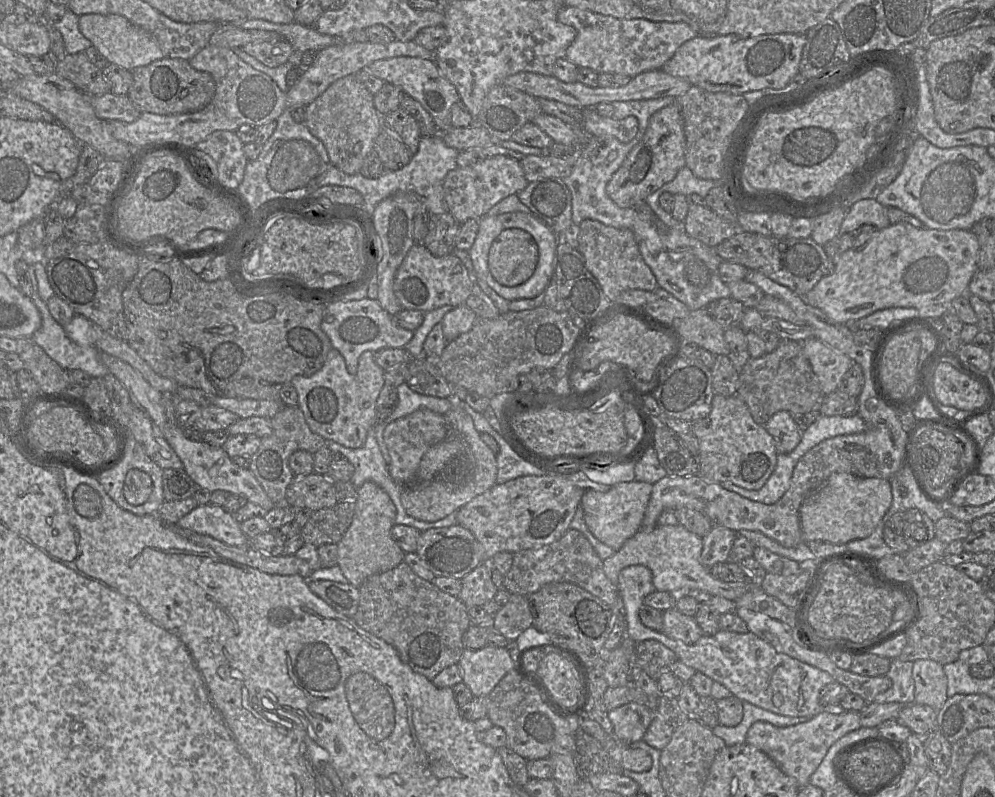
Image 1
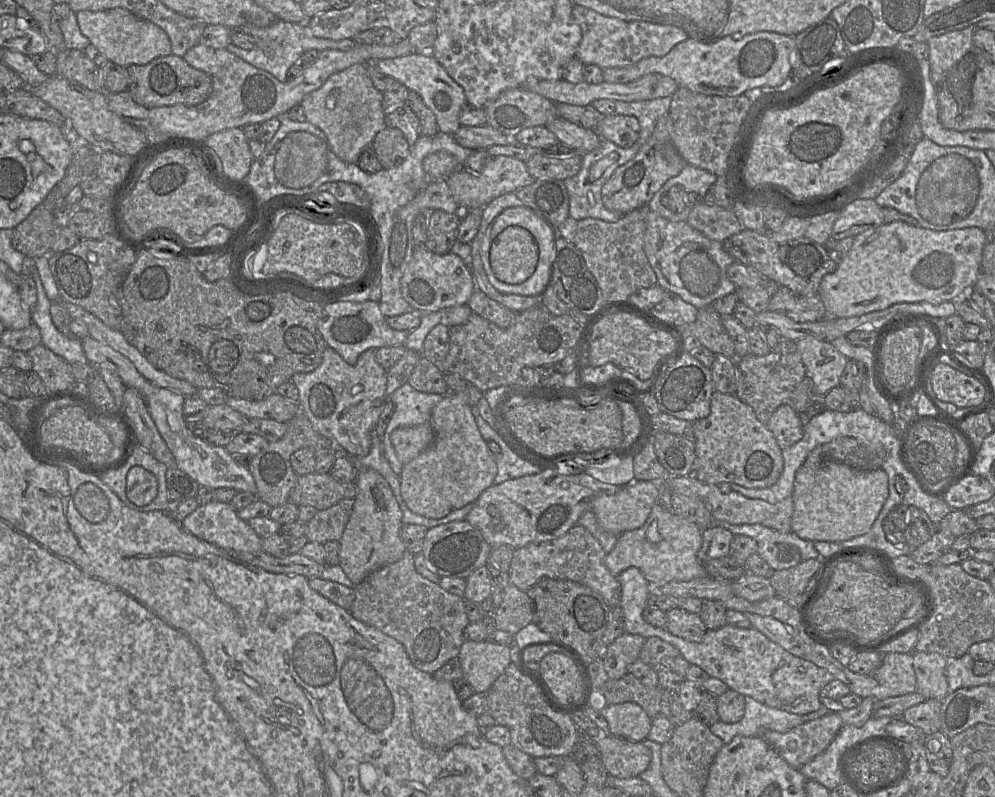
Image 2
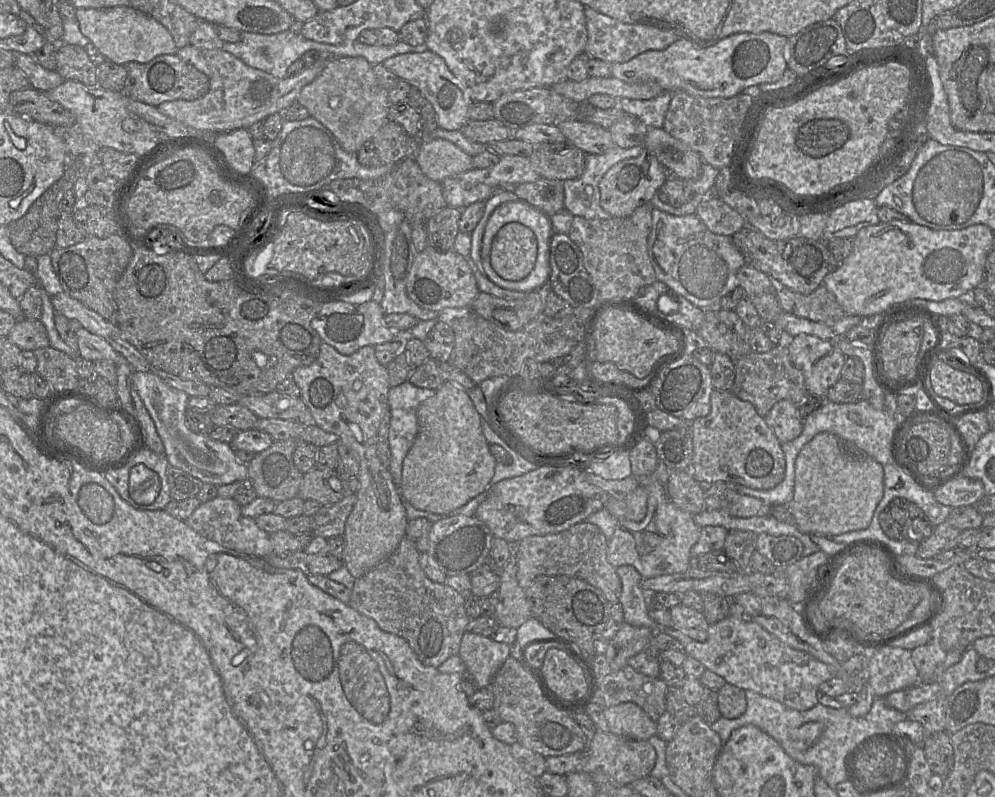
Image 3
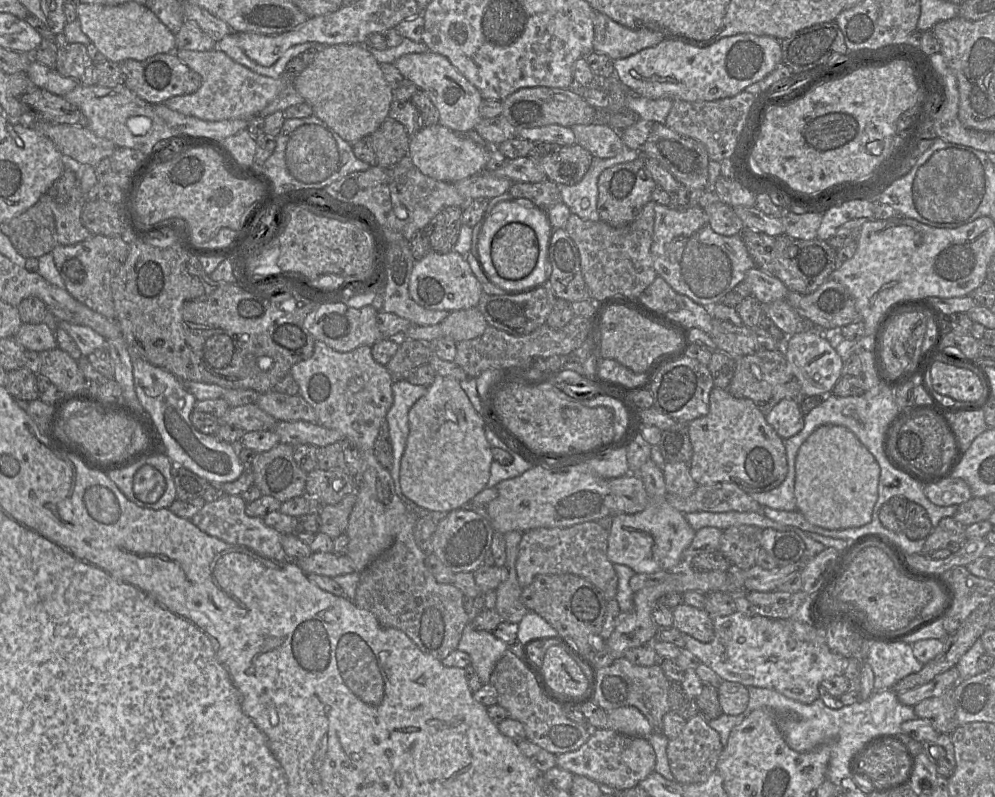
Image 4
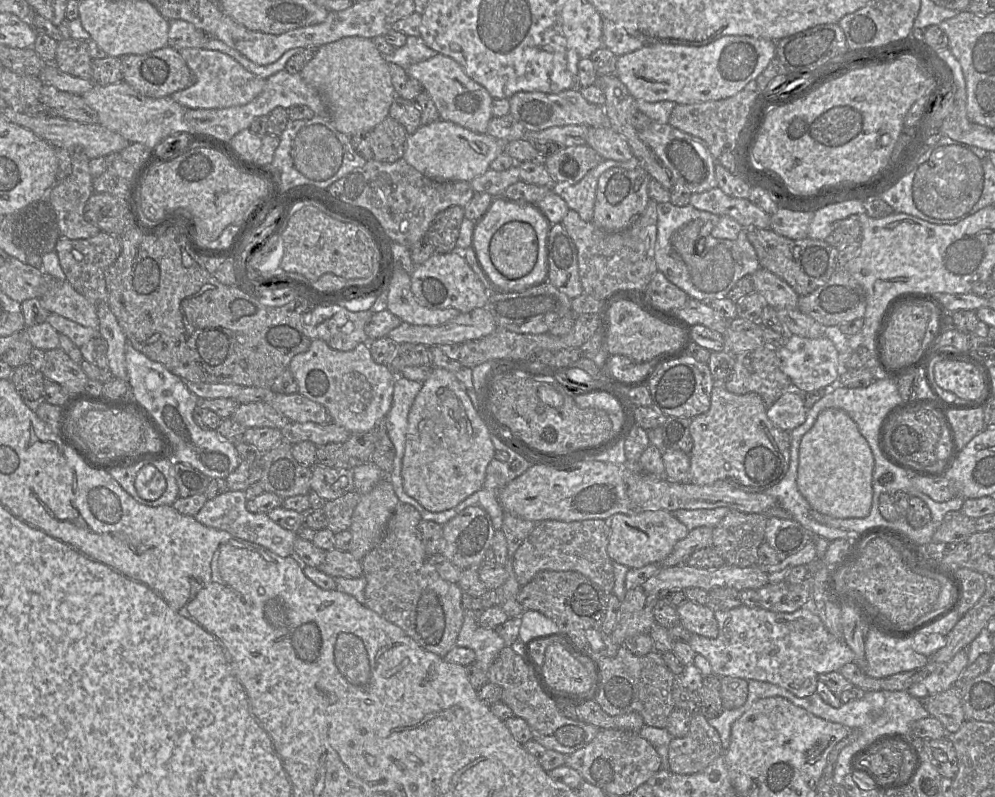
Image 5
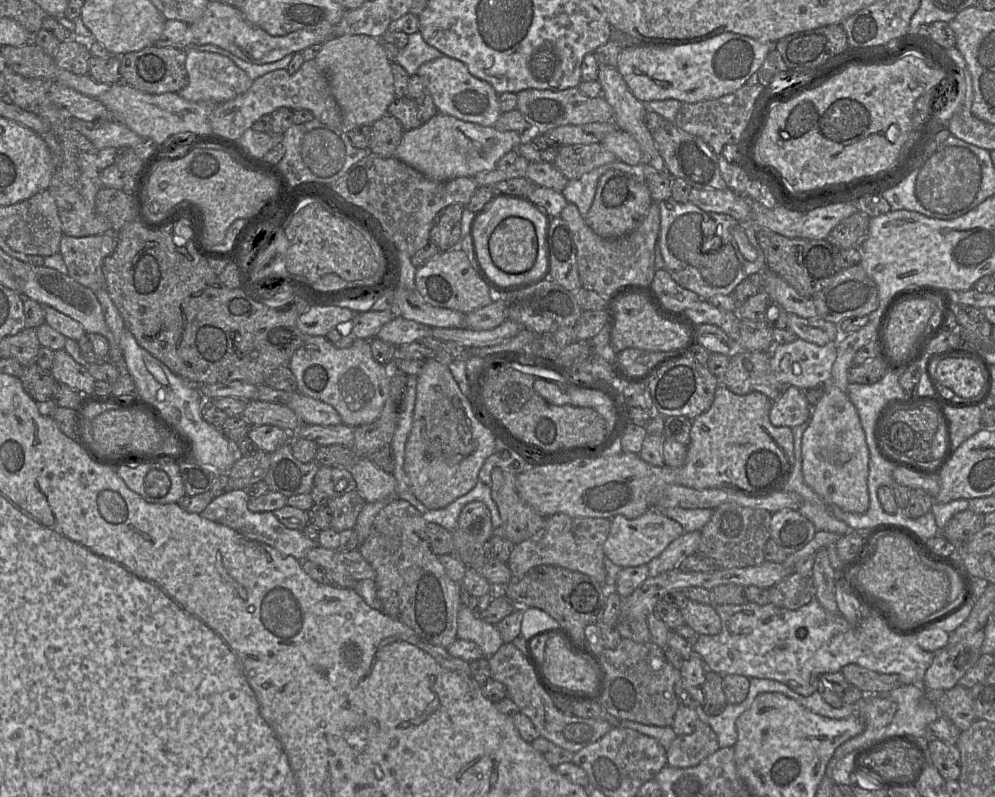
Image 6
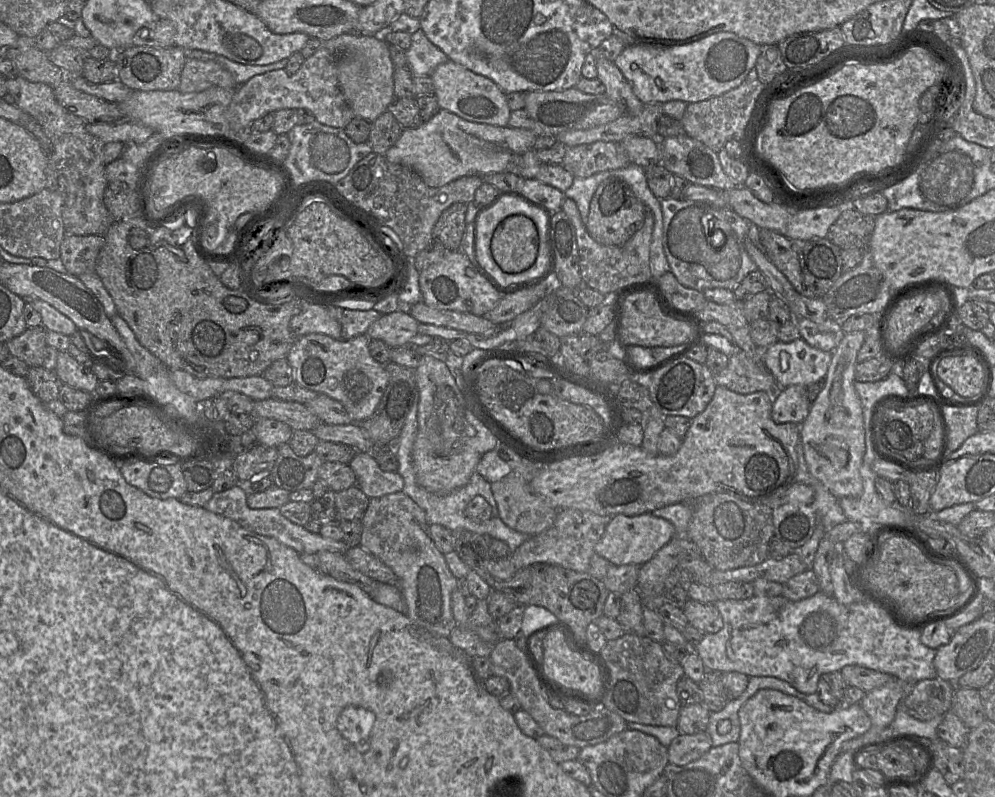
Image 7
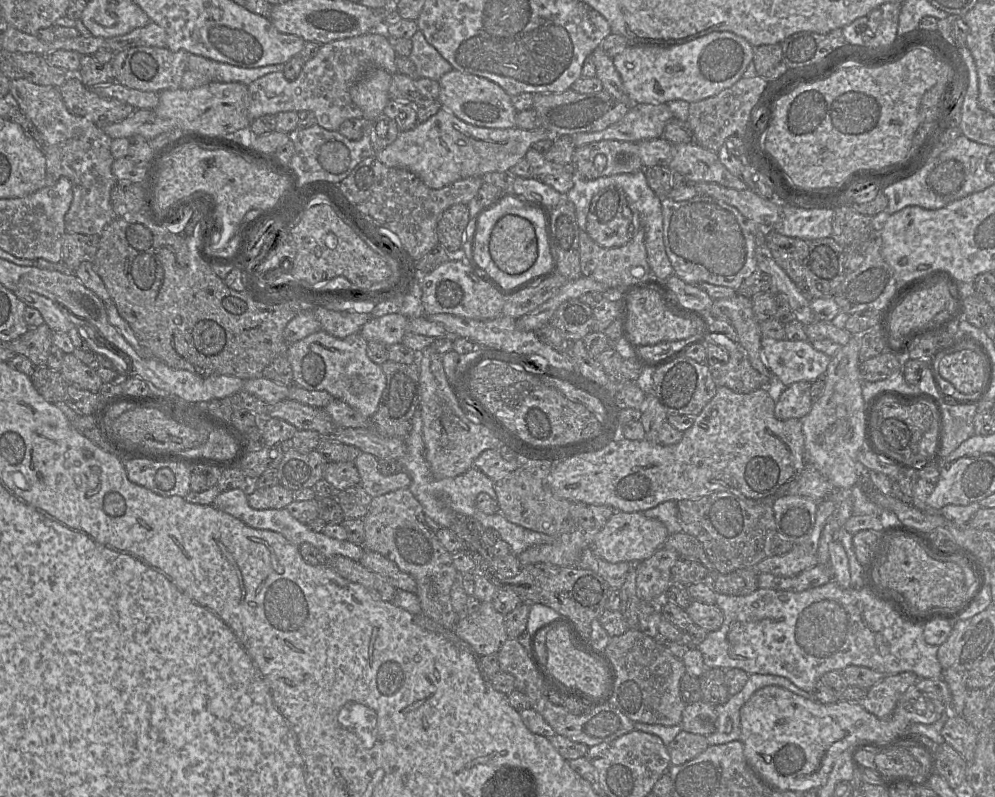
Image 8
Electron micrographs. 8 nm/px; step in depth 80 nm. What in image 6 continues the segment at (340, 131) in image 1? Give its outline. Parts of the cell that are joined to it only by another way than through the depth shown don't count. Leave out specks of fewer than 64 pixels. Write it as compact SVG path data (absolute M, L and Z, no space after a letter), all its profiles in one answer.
M352 34L331 38L322 43L320 52L313 60L325 75L340 107L344 131L351 131L361 125L372 125L388 113L388 107L396 96L391 68L393 62L386 55L382 39Z

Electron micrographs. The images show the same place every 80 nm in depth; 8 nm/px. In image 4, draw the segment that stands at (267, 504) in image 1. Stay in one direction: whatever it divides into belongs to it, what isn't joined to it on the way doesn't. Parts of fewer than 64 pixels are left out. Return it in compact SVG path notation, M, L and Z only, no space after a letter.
M142 357L133 359L133 377L137 398L155 424L160 439L160 450L174 465L183 466L209 482L228 483L240 477L247 465L238 457L237 446L220 440L215 434L204 434L193 425L190 415L197 399L183 387L180 379Z

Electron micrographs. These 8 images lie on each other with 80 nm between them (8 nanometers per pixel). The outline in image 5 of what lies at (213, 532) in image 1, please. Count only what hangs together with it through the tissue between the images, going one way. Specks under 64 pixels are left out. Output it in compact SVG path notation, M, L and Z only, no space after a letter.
M227 491L213 499L208 499L194 516L205 526L229 532L236 538L258 544L280 557L294 555L294 541L297 533L284 529L270 519L267 513L252 513L247 509L245 491Z

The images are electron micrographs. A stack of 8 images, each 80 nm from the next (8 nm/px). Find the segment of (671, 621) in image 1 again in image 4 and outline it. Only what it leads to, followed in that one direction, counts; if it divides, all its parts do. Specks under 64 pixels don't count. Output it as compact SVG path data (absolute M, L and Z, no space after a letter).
M684 602L673 610L673 627L694 639L708 643L713 640L713 619L704 609L697 609Z

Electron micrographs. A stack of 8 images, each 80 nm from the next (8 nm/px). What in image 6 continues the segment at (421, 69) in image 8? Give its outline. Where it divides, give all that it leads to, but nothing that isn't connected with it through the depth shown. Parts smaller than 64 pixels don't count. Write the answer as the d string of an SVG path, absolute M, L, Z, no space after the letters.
M417 31L409 34L408 43L403 49L400 49L395 63L401 65L412 76L417 75L417 71L422 64L443 55L438 49L429 45L421 32Z

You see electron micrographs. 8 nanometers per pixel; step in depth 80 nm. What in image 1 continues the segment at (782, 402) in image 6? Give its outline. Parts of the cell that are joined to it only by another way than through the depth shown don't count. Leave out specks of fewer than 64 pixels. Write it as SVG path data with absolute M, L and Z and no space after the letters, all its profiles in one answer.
M778 411L764 425L773 437L778 454L787 454L801 441L802 433L793 416L787 411Z

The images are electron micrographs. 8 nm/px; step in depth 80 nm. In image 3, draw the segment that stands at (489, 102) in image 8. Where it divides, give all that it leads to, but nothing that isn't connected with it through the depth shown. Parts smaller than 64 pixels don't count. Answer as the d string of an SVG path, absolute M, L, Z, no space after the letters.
M430 50L404 53L386 59L382 63L400 79L416 87L433 106L438 126L445 130L461 130L468 122L468 109L473 103L470 91L448 68L442 57Z

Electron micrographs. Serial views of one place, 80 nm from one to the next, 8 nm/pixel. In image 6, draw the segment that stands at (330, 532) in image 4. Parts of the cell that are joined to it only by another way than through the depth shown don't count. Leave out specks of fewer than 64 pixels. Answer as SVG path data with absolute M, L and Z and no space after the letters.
M357 490L328 500L327 505L332 513L330 528L338 533L353 528L365 504Z

